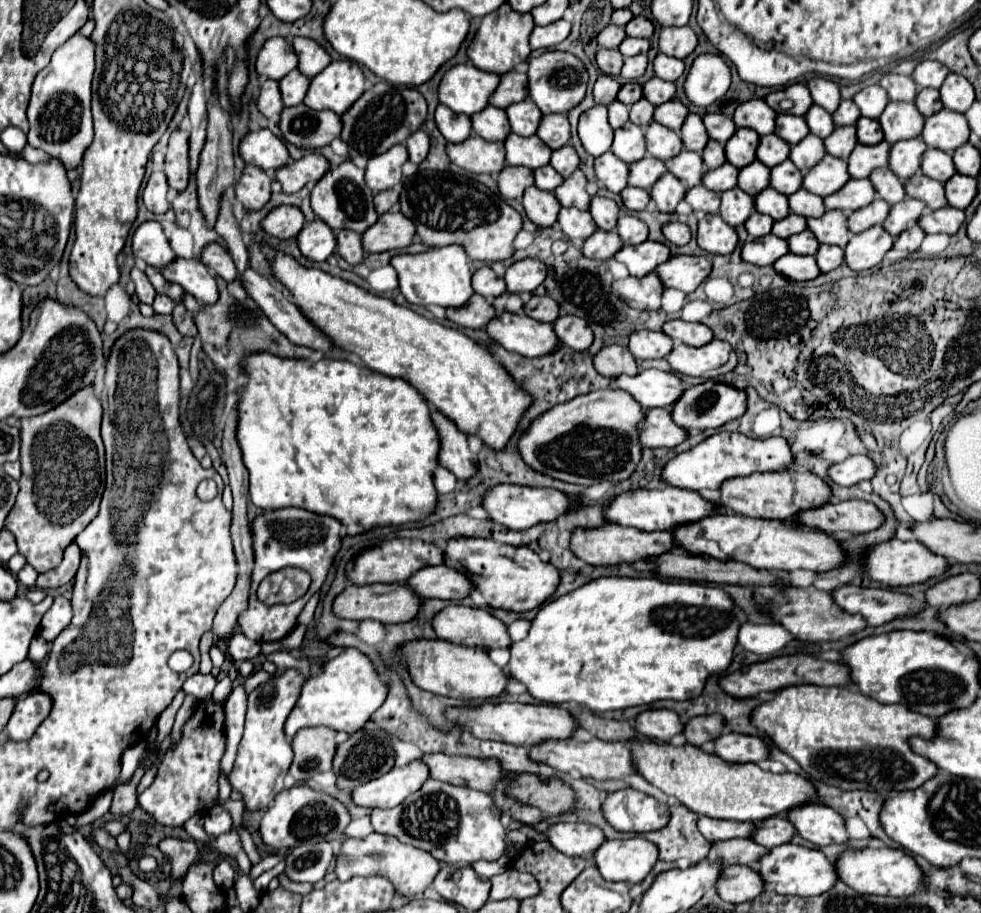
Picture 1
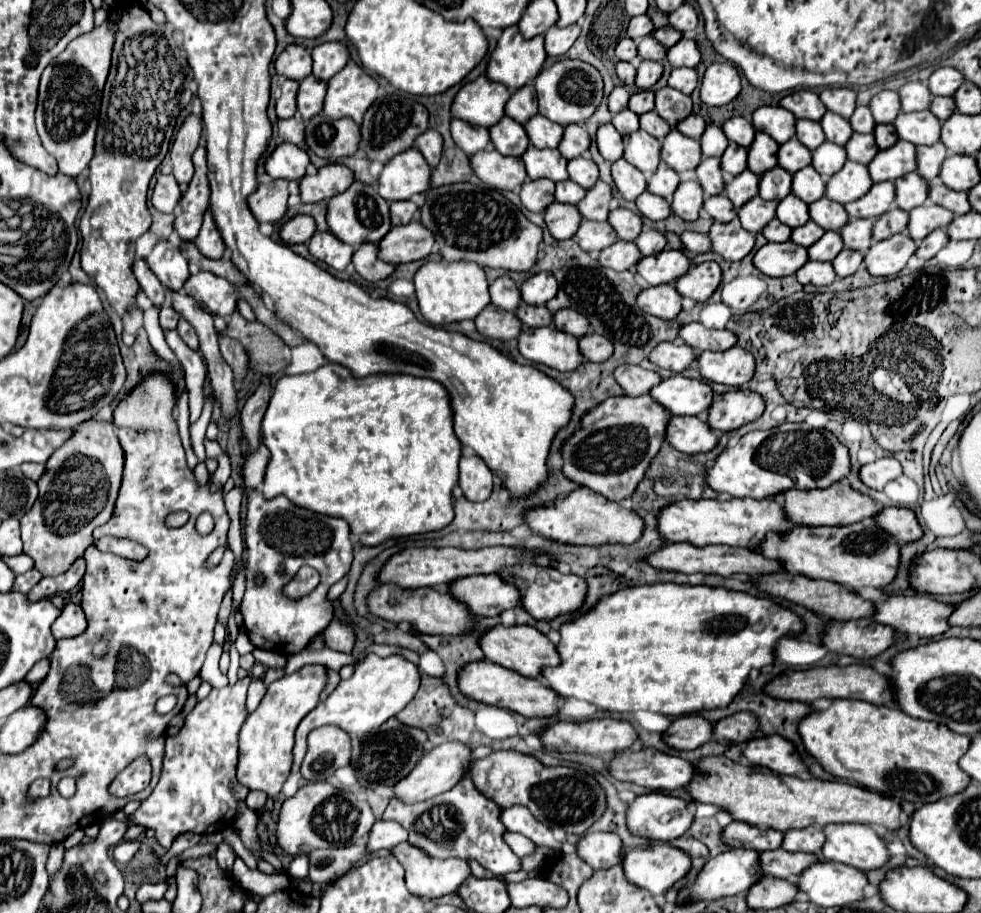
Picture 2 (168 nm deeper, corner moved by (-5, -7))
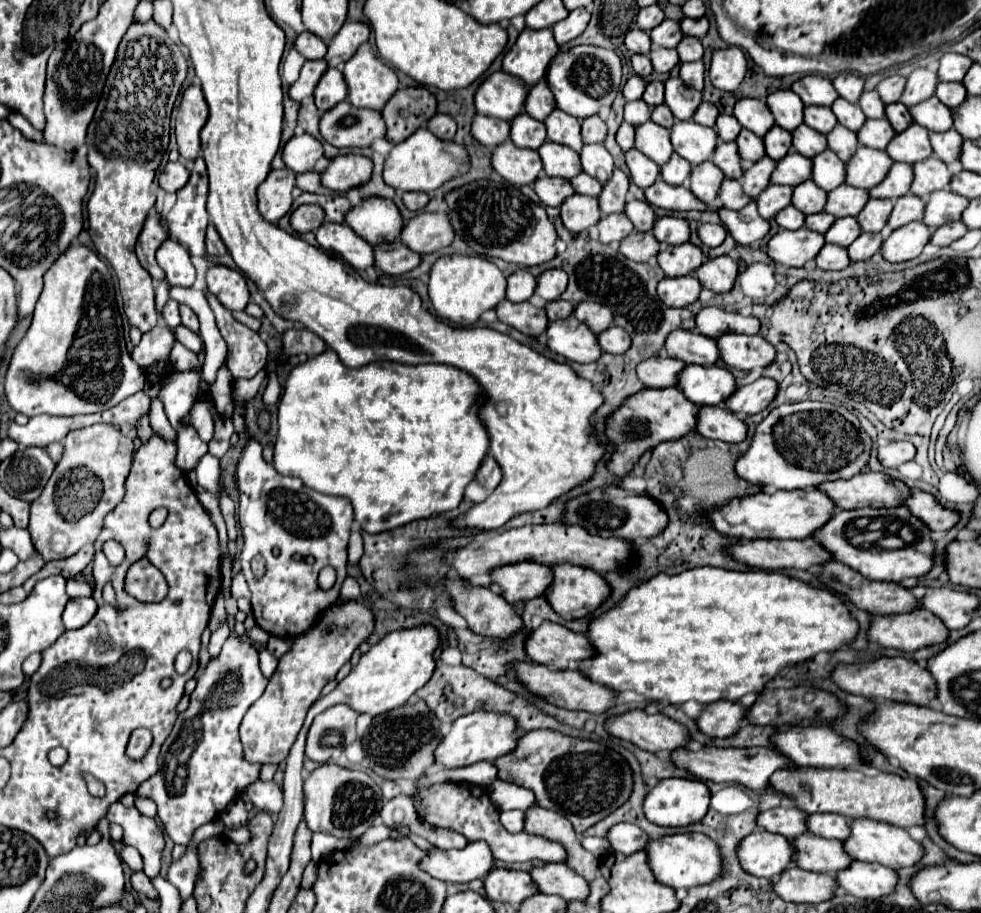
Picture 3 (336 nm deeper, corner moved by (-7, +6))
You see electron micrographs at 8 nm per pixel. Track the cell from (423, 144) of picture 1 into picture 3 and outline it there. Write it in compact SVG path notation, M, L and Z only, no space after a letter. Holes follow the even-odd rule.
M437 113L437 115L433 115L433 117L429 119L429 123L427 123L427 129L429 129L429 131L435 135L435 137L449 141L449 139L453 139L453 137L455 137L457 123L455 123L455 119L453 119L451 115Z

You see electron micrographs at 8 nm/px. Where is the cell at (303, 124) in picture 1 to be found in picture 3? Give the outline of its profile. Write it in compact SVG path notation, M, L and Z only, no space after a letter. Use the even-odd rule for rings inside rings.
M343 101L335 105L333 109L325 111L321 115L321 135L325 141L329 141L335 147L371 147L371 143L379 137L385 137L385 121L379 111L373 109L357 109L349 105L349 101Z

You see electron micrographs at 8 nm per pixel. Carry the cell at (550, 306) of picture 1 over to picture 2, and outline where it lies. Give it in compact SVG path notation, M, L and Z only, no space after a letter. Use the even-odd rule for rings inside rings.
M563 308L553 314L553 326L557 330L565 330L567 334L573 334L577 338L587 334L587 324L589 324L587 318L571 308Z

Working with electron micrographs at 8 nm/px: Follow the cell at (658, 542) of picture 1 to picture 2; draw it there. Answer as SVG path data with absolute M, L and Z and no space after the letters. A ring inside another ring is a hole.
M677 542L677 544L663 544L659 550L647 554L645 558L647 564L659 570L675 570L675 572L703 572L703 574L721 574L721 576L731 576L731 574L749 574L749 576L759 576L759 574L769 574L779 570L779 562L767 560L761 554L755 554L747 548L731 548L731 546L691 546L691 542Z

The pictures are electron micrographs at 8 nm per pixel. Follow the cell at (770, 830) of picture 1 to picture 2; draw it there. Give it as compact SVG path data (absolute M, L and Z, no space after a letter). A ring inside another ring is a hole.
M803 828L803 830L787 830L781 848L787 852L819 852L825 842L825 834L821 828Z

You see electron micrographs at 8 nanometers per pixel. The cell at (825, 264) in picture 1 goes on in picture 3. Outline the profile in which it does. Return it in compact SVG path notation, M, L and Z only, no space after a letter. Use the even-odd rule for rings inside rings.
M861 233L857 237L857 241L853 241L853 245L847 247L851 261L863 261L863 259L871 259L883 245L883 235L881 233Z

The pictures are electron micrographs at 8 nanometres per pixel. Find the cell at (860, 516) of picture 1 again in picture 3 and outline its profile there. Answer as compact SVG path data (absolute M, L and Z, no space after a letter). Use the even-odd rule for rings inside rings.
M923 491L911 493L911 497L905 501L905 505L911 509L911 513L915 517L925 521L937 537L945 535L951 527L955 527L961 517L957 511L945 509L931 493L923 493Z

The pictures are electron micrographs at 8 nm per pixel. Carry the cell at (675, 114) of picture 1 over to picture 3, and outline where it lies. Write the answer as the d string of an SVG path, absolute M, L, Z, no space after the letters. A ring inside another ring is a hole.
M703 101L703 105L697 109L697 113L695 113L693 119L695 119L697 123L701 123L701 125L713 127L717 117L719 117L719 109L717 109L713 103L705 103L705 101Z

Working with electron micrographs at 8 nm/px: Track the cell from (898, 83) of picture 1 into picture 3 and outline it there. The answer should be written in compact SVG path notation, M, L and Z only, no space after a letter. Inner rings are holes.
M915 69L909 77L907 77L907 87L901 95L901 103L903 105L917 105L925 99L929 99L935 93L939 79L935 71L929 69Z

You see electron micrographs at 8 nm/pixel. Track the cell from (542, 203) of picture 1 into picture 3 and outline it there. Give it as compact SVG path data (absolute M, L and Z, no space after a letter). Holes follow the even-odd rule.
M575 193L561 205L561 219L571 233L581 233L597 225L601 219L601 209L595 197Z

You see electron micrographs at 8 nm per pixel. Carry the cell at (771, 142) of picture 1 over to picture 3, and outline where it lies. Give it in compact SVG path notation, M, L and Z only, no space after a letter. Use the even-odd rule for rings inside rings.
M805 123L799 125L791 135L793 135L793 149L809 159L813 159L815 155L827 149L827 137L823 133L817 133Z

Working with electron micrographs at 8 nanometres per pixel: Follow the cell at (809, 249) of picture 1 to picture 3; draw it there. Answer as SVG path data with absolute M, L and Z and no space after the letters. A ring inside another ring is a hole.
M843 217L843 219L837 219L831 225L831 229L825 233L825 241L841 245L841 247L847 247L859 235L861 235L861 227L857 225L857 219L855 217Z

